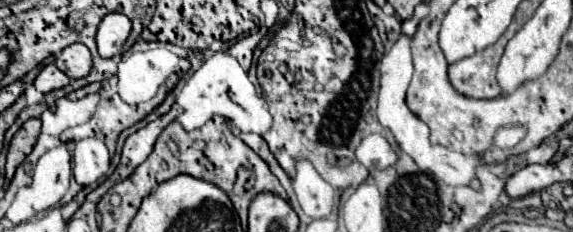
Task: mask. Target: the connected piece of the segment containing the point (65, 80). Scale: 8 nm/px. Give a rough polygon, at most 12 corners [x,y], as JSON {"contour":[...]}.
{"contour":[[47,65],[35,79],[35,89],[51,93],[69,85],[69,77]]}

